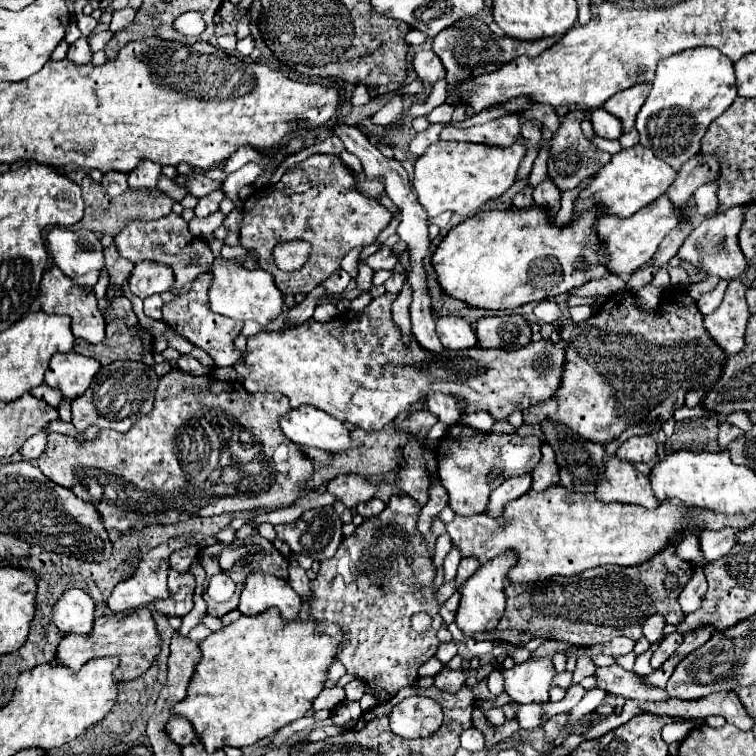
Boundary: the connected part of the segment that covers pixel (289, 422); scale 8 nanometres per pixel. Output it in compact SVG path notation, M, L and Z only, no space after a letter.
M312 405L288 411L288 415L282 417L280 427L284 435L300 447L318 447L330 453L340 453L352 445L350 431L344 423Z

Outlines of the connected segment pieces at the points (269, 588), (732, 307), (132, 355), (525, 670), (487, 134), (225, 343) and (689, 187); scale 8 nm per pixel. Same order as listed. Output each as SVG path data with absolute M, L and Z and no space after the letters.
M250 573L240 595L238 611L242 615L256 615L276 607L286 623L298 617L302 599L292 591L288 581L266 573Z
M732 279L720 307L704 317L708 335L722 347L724 355L736 355L744 347L744 331L750 317L744 293L746 285L740 279Z
M116 297L110 305L110 311L108 311L108 317L106 317L106 339L100 343L100 345L90 345L82 339L76 341L76 347L74 351L82 353L84 357L94 357L98 359L102 365L110 365L118 359L130 359L130 361L142 361L146 365L154 365L154 359L152 359L152 335L146 337L144 331L140 331L140 325L138 325L138 319L132 311L132 305L126 297Z
M550 659L524 661L504 673L504 691L518 703L538 703L544 705L550 701L550 687L556 675L556 669Z
M514 113L468 129L458 129L454 125L448 125L440 133L442 141L486 143L486 145L500 145L500 147L512 145L516 137L520 137L520 119Z
M200 273L194 283L192 289L184 295L176 295L170 303L164 303L162 313L164 313L164 321L182 337L186 337L190 343L194 343L196 347L234 347L234 339L240 333L242 325L240 321L234 319L224 319L222 315L216 315L210 311L208 307L208 287L212 283L212 273Z
M698 153L692 159L688 159L688 163L684 163L684 167L678 171L674 185L668 189L668 197L676 207L684 207L690 203L694 191L702 185L710 185L718 179L720 175L720 165L716 155L704 155Z

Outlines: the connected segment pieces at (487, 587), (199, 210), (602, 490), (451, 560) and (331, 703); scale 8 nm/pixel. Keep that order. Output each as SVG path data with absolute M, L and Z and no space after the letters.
M500 555L488 563L484 563L476 575L472 575L460 589L460 605L456 611L456 625L460 627L460 631L466 637L472 637L474 633L482 633L482 631L492 631L500 617L504 615L504 607L506 607L506 597L504 597L504 583L506 583L506 573L508 569L516 563L514 555Z
M216 189L216 191L212 191L210 195L206 195L206 197L202 197L200 201L198 201L198 205L194 207L194 213L196 213L196 217L208 217L208 215L212 215L214 211L218 211L218 205L220 205L220 201L224 199L224 193L220 191L220 189Z
M618 457L608 461L606 477L596 487L594 495L600 503L628 503L646 509L656 509L660 505L648 475L642 475L632 463L620 461Z
M452 547L452 551L450 551L450 553L446 555L446 559L444 559L444 583L454 581L460 559L462 559L462 557L460 557L460 553L456 553L456 547Z
M332 687L332 689L324 689L316 699L312 709L320 711L320 709L334 709L336 705L340 705L344 701L344 691L340 687Z

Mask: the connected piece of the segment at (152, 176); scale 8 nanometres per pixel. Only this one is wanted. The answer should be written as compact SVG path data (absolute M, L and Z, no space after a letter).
M140 161L134 171L128 173L130 189L156 189L160 177L160 165L152 161Z

